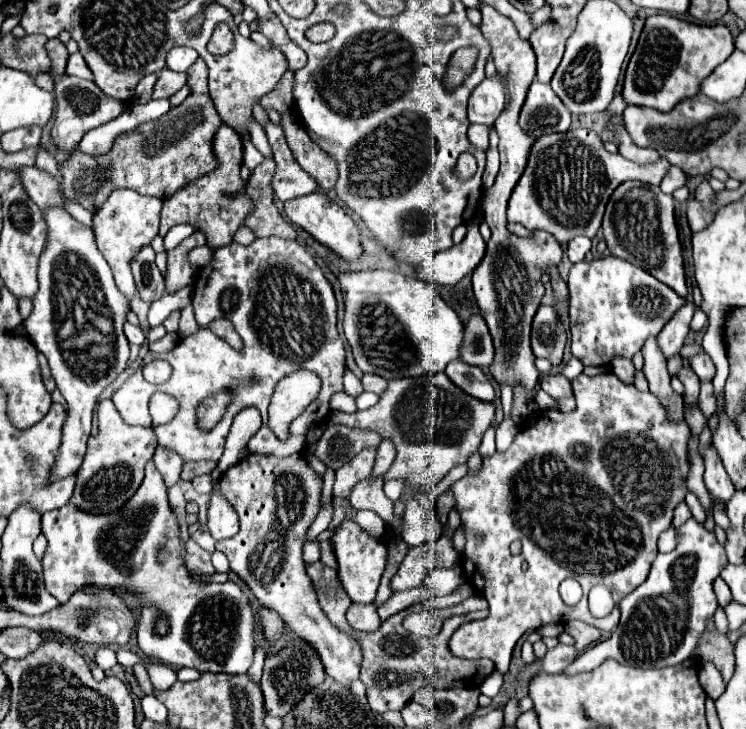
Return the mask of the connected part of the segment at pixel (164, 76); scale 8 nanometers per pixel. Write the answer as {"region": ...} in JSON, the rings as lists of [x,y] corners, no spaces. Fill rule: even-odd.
{"region":[[[164,68],[164,70],[158,72],[158,82],[154,84],[154,98],[170,98],[184,84],[186,84],[186,74],[184,72],[174,72],[174,70]]]}

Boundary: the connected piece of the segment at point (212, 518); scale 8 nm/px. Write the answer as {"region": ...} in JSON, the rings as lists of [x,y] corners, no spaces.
{"region":[[[216,468],[212,472],[214,492],[212,492],[212,502],[210,502],[210,510],[208,510],[208,528],[216,540],[232,538],[238,532],[238,516],[236,516],[234,508],[218,492],[220,476],[222,476],[222,472]]]}

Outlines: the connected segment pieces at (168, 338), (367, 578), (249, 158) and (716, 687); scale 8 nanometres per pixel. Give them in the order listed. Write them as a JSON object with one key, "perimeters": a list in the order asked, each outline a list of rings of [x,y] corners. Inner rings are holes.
{"perimeters":[[[[167,333],[162,339],[155,343],[149,344],[149,350],[152,352],[166,352],[172,349],[176,342],[178,340],[178,337],[176,334],[170,334]]],[[[352,520],[342,522],[338,532],[332,536],[332,542],[334,542],[336,560],[338,560],[338,576],[340,576],[340,582],[346,590],[346,594],[352,598],[352,602],[362,602],[362,604],[374,602],[382,572],[386,566],[386,556],[388,556],[386,542],[370,538],[368,532],[364,532]]],[[[240,132],[240,136],[242,136],[242,148],[244,148],[244,166],[248,166],[250,170],[254,170],[264,160],[264,156],[256,150],[256,146],[252,144],[252,140],[250,140],[248,134]]],[[[710,662],[702,664],[702,668],[700,668],[700,672],[698,672],[698,680],[700,680],[704,692],[706,692],[708,696],[712,696],[714,700],[724,694],[726,682],[724,682],[724,678],[720,678],[716,666],[712,666]]]]}

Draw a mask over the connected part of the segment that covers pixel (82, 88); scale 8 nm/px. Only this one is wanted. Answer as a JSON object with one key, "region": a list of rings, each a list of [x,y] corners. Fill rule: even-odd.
{"region":[[[64,74],[62,78],[56,80],[54,94],[56,94],[56,114],[54,114],[52,138],[54,138],[56,146],[66,150],[68,154],[74,152],[74,148],[78,146],[78,142],[82,140],[82,136],[88,130],[98,128],[98,126],[118,118],[126,110],[124,102],[112,100],[110,96],[104,96],[104,92],[100,92],[100,88],[94,82],[80,80],[80,78],[74,78],[68,74]]]}

